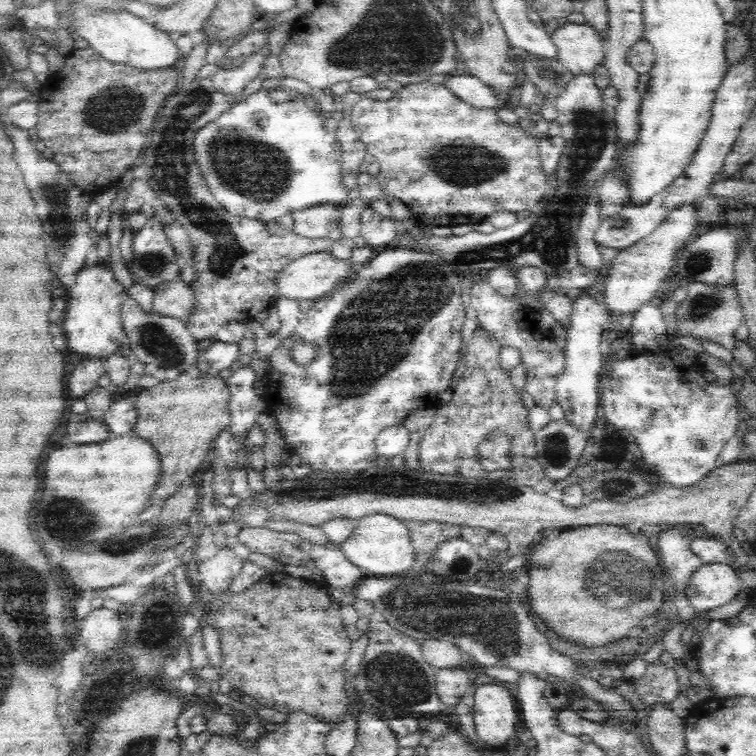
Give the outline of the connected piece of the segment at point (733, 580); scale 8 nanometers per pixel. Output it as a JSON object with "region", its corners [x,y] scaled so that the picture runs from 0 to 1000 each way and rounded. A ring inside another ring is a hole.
{"region":[[[966,745],[930,746],[921,753],[906,787],[915,811],[929,811],[968,796],[984,779],[978,751]]]}

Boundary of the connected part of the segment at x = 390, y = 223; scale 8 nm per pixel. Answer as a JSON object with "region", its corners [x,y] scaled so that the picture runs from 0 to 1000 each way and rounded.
{"region":[[[484,272],[478,286],[478,304],[475,312],[484,319],[484,324],[501,332],[503,328],[516,327],[516,320],[524,315],[522,292],[508,288],[492,274]]]}

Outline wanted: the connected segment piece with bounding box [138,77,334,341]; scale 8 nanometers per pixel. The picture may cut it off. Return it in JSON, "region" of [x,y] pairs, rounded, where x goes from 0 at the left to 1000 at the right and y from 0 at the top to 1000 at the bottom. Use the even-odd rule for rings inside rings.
{"region":[[[259,103],[257,106],[242,104],[235,118],[221,130],[217,142],[204,164],[194,189],[189,193],[185,217],[196,220],[193,222],[194,239],[206,253],[208,259],[217,266],[218,272],[226,280],[229,291],[241,296],[241,302],[249,311],[247,319],[255,325],[257,349],[259,357],[255,373],[251,381],[257,388],[257,407],[247,418],[246,434],[249,439],[261,450],[275,450],[298,430],[304,426],[335,422],[347,410],[354,409],[362,402],[364,394],[364,370],[368,361],[389,343],[406,336],[421,333],[438,335],[440,319],[437,315],[410,316],[396,312],[388,306],[377,312],[364,312],[353,302],[353,295],[332,290],[324,286],[312,286],[304,283],[291,269],[280,259],[276,246],[270,238],[270,231],[261,220],[254,201],[254,185],[258,177],[275,164],[291,157],[294,151],[302,148],[311,136],[310,128],[287,122],[283,118],[278,103]]]}

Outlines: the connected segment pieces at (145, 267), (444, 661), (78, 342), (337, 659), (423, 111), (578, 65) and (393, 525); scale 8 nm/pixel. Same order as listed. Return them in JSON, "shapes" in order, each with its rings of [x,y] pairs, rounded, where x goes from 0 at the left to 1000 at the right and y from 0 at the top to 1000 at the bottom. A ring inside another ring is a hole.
{"shapes":[[[[196,288],[192,299],[179,307],[175,320],[175,345],[167,354],[177,374],[202,384],[205,378],[226,372],[238,361],[228,320],[209,288]]],[[[563,847],[557,853],[557,862],[563,877],[577,890],[589,884],[608,882],[616,873],[601,852],[587,847]]],[[[143,348],[111,351],[102,361],[95,381],[90,384],[86,407],[85,431],[82,431],[90,459],[110,474],[132,472],[140,476],[155,466],[156,456],[165,451],[160,407],[169,386],[151,366]]],[[[370,758],[365,761],[365,767],[360,767],[360,759],[347,763],[320,786],[302,782],[274,786],[270,821],[288,833],[294,864],[290,884],[294,896],[304,902],[307,910],[336,923],[347,935],[378,946],[402,942],[440,958],[442,963],[460,942],[463,894],[456,890],[455,878],[467,848],[454,828],[448,799],[439,795],[429,780],[411,774],[396,765],[386,765],[386,772],[381,772],[378,759]]],[[[567,106],[549,108],[534,112],[521,127],[515,132],[496,132],[488,128],[480,128],[466,144],[467,175],[471,176],[476,188],[485,197],[487,204],[492,204],[492,209],[503,218],[503,230],[497,234],[499,241],[507,253],[521,262],[529,263],[546,283],[552,296],[561,299],[606,299],[606,296],[630,296],[640,292],[643,288],[649,290],[652,280],[659,278],[669,280],[688,280],[690,278],[710,278],[717,269],[730,255],[733,235],[722,234],[717,214],[713,206],[713,179],[706,175],[698,175],[688,171],[685,167],[676,167],[664,161],[659,155],[659,146],[653,143],[627,143],[615,134],[601,127],[586,110],[571,110]]],[[[750,29],[728,48],[737,63],[737,79],[758,99],[780,98],[800,82],[796,46],[778,32]]],[[[493,680],[476,688],[444,685],[426,694],[426,701],[439,718],[451,720],[451,730],[460,743],[476,751],[481,762],[516,763],[533,759],[550,745],[548,724],[544,718],[536,689],[516,681]]]]}

